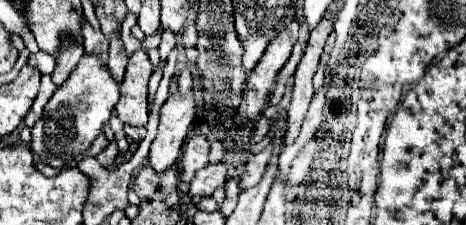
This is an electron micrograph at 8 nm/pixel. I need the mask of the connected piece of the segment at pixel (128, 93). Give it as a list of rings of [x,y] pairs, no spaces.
[[[137,50],[127,64],[127,72],[121,84],[121,98],[115,104],[117,116],[129,126],[145,126],[149,120],[149,78],[153,64],[143,50]]]

